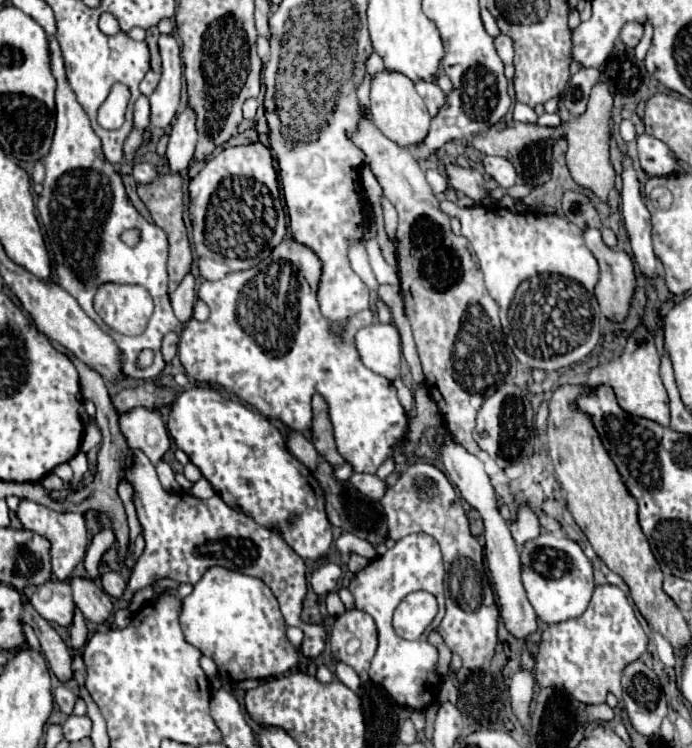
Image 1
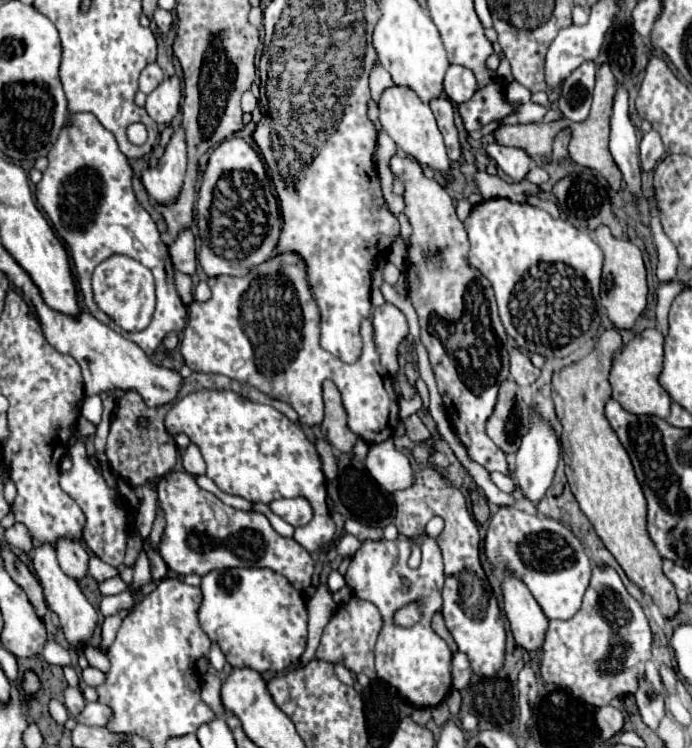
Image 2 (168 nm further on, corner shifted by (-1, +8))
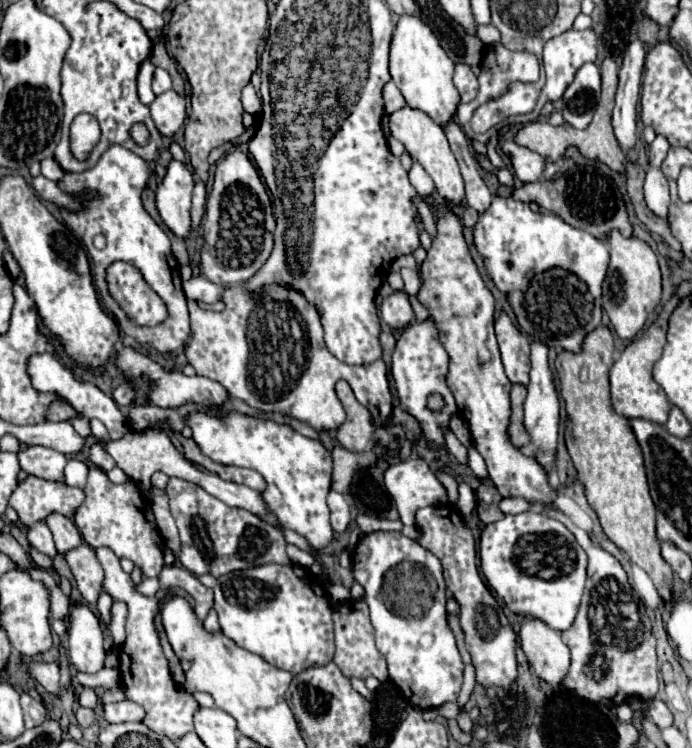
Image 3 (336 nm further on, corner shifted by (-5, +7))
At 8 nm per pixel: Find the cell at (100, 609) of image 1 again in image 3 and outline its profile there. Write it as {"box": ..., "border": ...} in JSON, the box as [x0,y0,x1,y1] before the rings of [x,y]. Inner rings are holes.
{"box":[46,512,82,554],"border":[[[52,512],[46,518],[46,524],[54,536],[54,544],[60,554],[68,552],[68,548],[76,548],[76,544],[82,544],[82,538],[80,538],[76,524],[70,518],[66,518],[64,514]]]}

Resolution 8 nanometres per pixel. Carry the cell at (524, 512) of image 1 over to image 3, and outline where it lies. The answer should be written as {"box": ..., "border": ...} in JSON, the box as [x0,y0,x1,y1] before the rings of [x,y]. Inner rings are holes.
{"box":[524,342,558,472],"border":[[[532,342],[530,346],[532,354],[532,370],[530,370],[530,384],[528,384],[528,398],[524,404],[524,424],[528,428],[528,434],[532,438],[532,444],[536,448],[536,460],[550,472],[550,464],[554,462],[556,452],[556,438],[558,438],[558,394],[554,388],[552,370],[548,364],[548,346],[542,342]]]}

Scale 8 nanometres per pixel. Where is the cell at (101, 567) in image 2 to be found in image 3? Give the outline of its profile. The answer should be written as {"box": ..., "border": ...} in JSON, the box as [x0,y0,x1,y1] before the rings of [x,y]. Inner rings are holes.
{"box":[64,542,104,608],"border":[[[82,542],[78,548],[72,548],[64,554],[64,560],[68,562],[78,590],[84,596],[84,600],[90,604],[90,608],[96,608],[96,600],[100,596],[100,580],[104,578],[104,570],[100,568],[100,562],[96,560],[94,550]]]}

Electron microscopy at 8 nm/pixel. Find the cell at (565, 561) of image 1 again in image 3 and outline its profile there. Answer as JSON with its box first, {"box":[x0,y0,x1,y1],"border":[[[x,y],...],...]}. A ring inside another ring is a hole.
{"box":[478,510,588,632],"border":[[[532,510],[516,516],[508,514],[482,530],[478,554],[488,584],[510,612],[542,620],[556,632],[572,626],[584,592],[588,558],[562,522]]]}

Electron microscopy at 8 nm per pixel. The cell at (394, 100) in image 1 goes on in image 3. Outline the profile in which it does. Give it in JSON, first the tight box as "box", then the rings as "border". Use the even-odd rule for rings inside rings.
{"box":[390,108,464,206],"border":[[[402,108],[398,112],[390,114],[390,132],[394,134],[394,138],[398,138],[408,154],[422,164],[422,168],[430,174],[430,178],[436,184],[436,192],[452,206],[462,204],[464,202],[464,180],[460,176],[460,168],[456,158],[452,156],[452,150],[448,146],[448,140],[444,136],[444,130],[430,118],[424,116],[424,112],[416,112],[414,108]]]}

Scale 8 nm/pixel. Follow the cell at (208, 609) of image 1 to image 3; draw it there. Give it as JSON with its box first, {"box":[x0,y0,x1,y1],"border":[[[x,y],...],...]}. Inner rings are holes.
{"box":[214,564,336,676],"border":[[[262,564],[262,566],[220,576],[214,588],[214,608],[220,618],[220,628],[228,638],[232,638],[244,650],[258,654],[268,664],[280,670],[286,670],[294,676],[304,672],[306,668],[328,664],[334,658],[336,646],[334,646],[330,598],[324,588],[324,582],[320,580],[320,576],[312,574],[310,568],[304,568],[298,564],[292,564],[292,566]]]}

